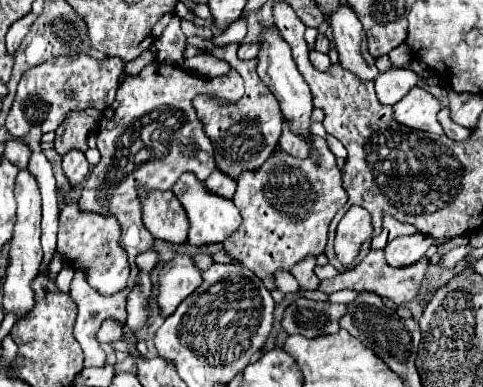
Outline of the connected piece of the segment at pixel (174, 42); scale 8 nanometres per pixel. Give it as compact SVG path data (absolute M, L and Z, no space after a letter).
M172 19L161 37L154 42L157 47L157 61L167 65L183 65L185 63L185 43L187 37L181 31L179 19Z

